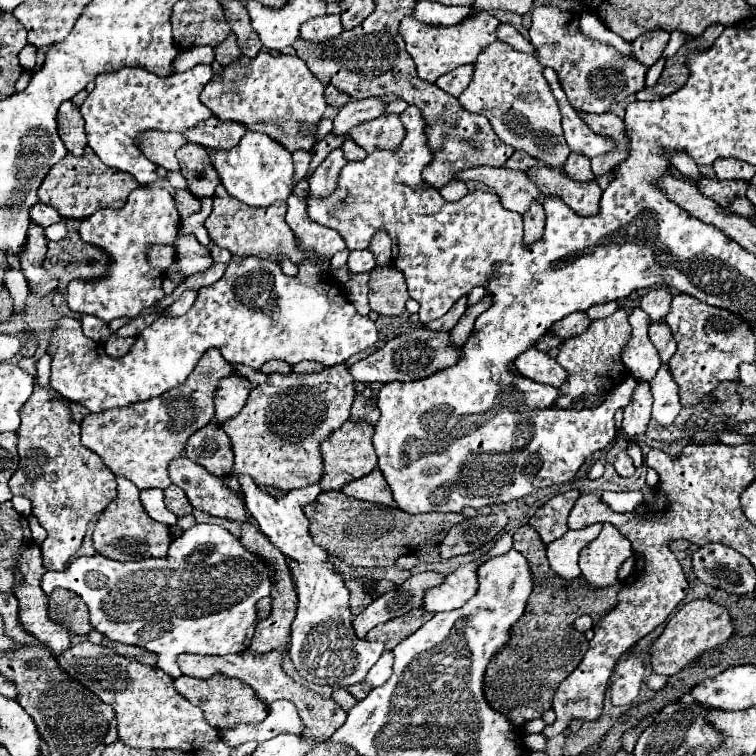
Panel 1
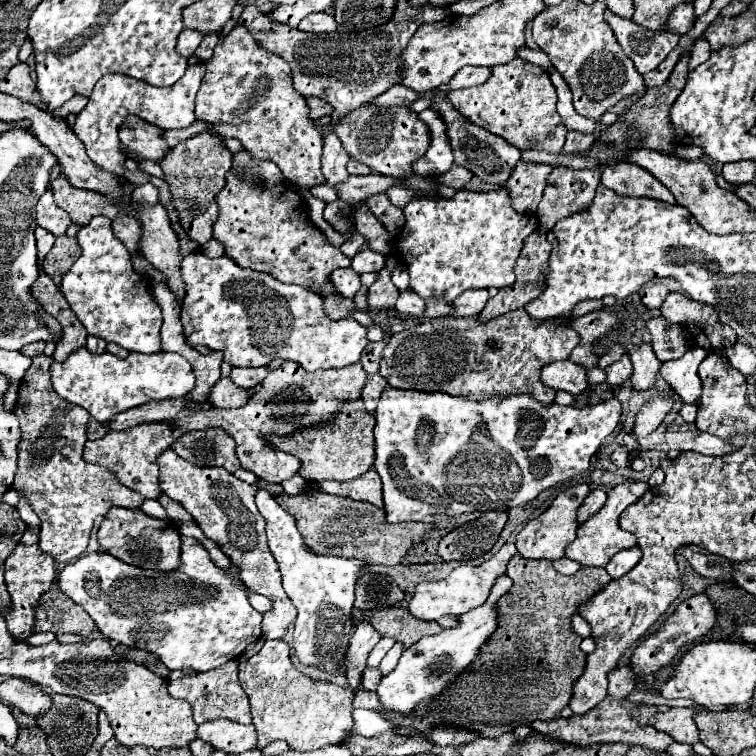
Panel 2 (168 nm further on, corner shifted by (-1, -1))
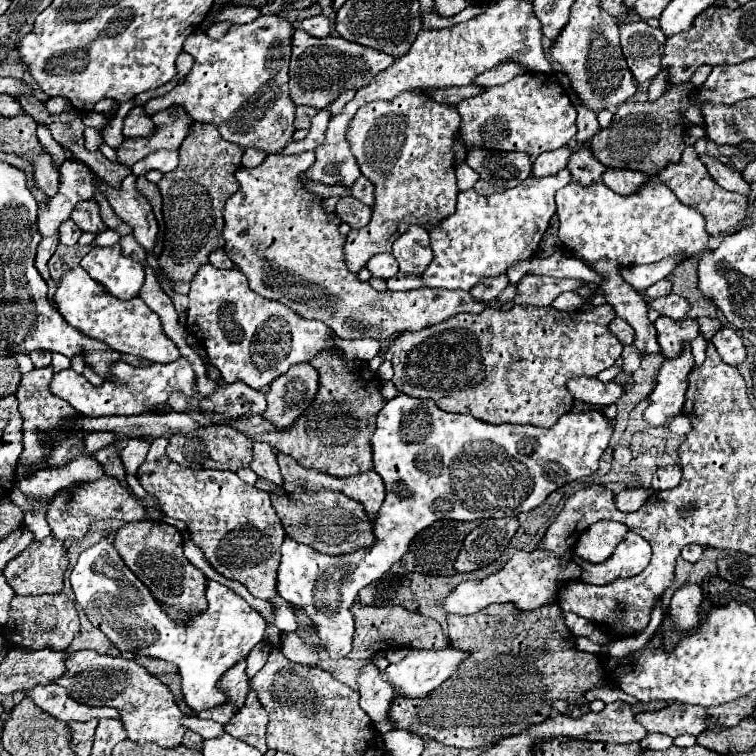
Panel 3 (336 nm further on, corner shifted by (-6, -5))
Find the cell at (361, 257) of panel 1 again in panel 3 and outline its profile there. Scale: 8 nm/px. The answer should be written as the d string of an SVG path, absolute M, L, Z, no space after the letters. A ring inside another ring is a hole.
M377 254L377 256L373 256L367 262L367 268L371 270L373 276L385 278L385 280L399 272L399 266L397 266L397 260L395 260L393 254Z

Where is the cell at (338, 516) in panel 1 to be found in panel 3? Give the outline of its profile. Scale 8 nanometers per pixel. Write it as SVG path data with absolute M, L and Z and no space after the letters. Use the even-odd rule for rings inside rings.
M303 492L303 494L271 494L271 506L275 508L281 524L283 524L283 530L287 532L289 538L293 538L295 542L301 542L301 544L307 544L311 548L315 548L317 552L323 552L323 554L349 554L353 550L357 550L357 546L361 548L369 548L375 544L375 536L373 536L373 528L371 528L371 518L367 516L365 508L341 494L341 492Z

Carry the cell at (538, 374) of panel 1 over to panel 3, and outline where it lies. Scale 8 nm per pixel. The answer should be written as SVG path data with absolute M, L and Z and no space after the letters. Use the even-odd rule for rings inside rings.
M571 378L567 388L575 400L581 400L591 406L609 406L615 404L623 396L623 386L617 382L601 382L597 378Z

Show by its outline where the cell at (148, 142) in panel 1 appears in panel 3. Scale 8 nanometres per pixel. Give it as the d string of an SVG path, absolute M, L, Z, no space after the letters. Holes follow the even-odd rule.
M135 106L129 110L129 114L125 116L125 126L123 126L123 134L125 136L151 136L155 130L151 116L145 114L143 106Z

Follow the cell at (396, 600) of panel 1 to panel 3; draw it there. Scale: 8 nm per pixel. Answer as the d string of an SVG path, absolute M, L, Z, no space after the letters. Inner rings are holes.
M369 664L357 676L359 694L361 694L361 708L369 714L375 728L385 734L393 730L393 722L389 720L389 702L393 702L395 692L387 680L383 680L381 672Z

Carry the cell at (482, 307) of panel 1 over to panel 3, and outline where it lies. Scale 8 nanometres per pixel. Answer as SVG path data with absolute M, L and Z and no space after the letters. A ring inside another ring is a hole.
M525 276L517 284L517 296L515 304L521 306L551 306L551 302L567 290L579 290L583 286L589 286L589 282L573 282L565 278L549 278L549 276Z

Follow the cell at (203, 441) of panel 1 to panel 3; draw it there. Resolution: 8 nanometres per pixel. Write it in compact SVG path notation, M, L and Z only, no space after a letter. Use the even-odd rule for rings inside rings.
M211 424L197 428L189 434L171 434L167 456L185 466L185 468L217 468L217 470L231 470L237 472L239 468L245 468L253 460L253 442L245 438L239 430L235 430L229 424Z

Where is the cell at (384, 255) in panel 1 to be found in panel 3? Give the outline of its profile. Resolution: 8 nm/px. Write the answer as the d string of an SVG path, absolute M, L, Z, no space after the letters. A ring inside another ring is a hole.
M345 196L337 204L337 216L347 222L351 228L363 228L371 220L371 208L355 200L353 196Z

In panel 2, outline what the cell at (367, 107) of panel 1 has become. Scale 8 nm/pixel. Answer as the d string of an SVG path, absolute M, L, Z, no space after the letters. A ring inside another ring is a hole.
M392 86L390 90L386 90L384 94L380 94L378 98L374 98L370 104L376 104L376 106L408 106L412 104L414 100L418 98L418 92L406 88L406 86Z

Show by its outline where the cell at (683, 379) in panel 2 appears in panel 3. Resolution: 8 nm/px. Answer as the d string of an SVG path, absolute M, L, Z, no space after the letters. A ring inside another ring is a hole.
M701 332L691 342L691 348L693 348L693 356L695 356L695 366L701 366L701 362L705 362L705 348L707 348L707 340Z

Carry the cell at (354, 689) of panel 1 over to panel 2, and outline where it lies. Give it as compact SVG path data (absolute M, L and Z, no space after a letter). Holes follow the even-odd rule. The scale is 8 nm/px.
M366 668L366 670L362 672L360 686L362 686L364 690L376 690L378 684L380 684L380 680L382 680L382 674L380 674L378 668Z

